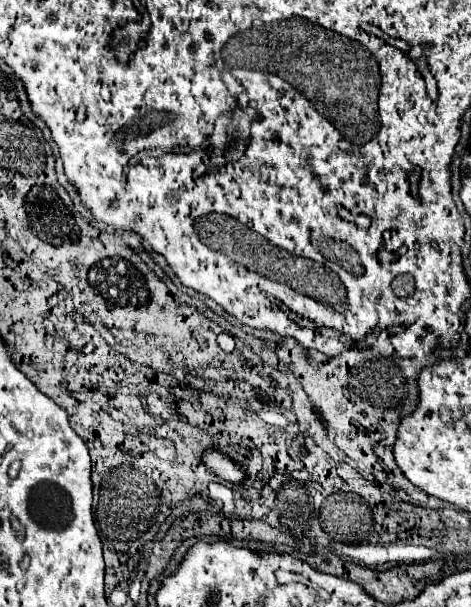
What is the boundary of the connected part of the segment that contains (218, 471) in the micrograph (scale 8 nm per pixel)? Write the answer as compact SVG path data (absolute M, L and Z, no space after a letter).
M217 448L205 450L201 456L201 462L211 474L215 474L215 476L231 482L231 484L243 484L247 480L245 468Z

